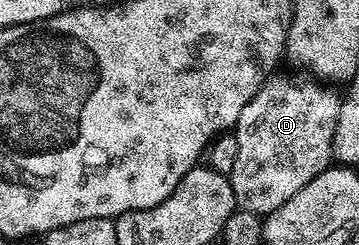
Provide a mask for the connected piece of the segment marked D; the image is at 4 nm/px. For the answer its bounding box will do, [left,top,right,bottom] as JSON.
[229,74,341,217]

